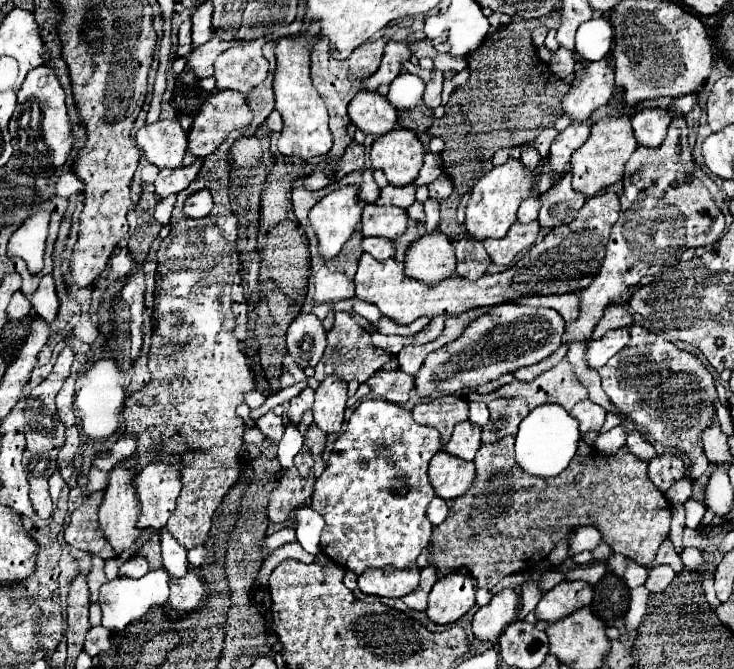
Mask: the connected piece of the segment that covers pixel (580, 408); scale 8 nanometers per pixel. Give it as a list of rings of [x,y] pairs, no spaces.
[[[588,398],[578,402],[572,410],[570,410],[570,416],[578,420],[578,430],[580,434],[584,432],[590,432],[590,430],[596,430],[600,432],[602,426],[604,426],[604,418],[606,418],[606,410],[594,402],[590,402]]]

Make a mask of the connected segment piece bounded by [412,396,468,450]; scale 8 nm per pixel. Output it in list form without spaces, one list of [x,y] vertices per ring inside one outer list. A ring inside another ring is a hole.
[[[444,396],[430,404],[418,404],[412,410],[412,416],[418,424],[436,428],[442,438],[442,450],[444,444],[450,440],[450,434],[458,422],[468,420],[468,402],[458,396]]]

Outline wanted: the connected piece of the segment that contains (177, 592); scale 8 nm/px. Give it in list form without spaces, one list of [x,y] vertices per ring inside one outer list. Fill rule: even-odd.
[[[188,570],[184,578],[170,578],[170,604],[178,612],[186,614],[202,606],[204,596],[204,584],[198,574]]]

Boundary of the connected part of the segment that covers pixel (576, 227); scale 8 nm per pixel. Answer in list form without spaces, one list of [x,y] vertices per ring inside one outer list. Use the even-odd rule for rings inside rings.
[[[612,192],[596,194],[588,198],[578,218],[572,224],[558,226],[546,234],[542,242],[532,246],[520,262],[500,274],[484,274],[478,282],[470,282],[460,276],[446,278],[438,286],[422,286],[422,282],[408,278],[404,274],[404,264],[396,260],[378,262],[370,258],[370,254],[362,254],[356,270],[356,298],[364,302],[372,302],[380,308],[380,312],[394,322],[410,324],[418,316],[456,316],[472,308],[480,306],[496,306],[514,298],[522,298],[526,294],[570,294],[582,292],[590,286],[594,276],[600,270],[602,258],[606,254],[606,242],[610,238],[612,226],[618,220],[620,200]]]

